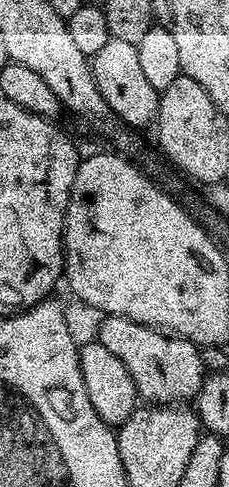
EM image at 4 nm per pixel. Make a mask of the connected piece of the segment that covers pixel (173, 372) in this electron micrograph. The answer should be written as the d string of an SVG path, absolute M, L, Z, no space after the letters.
M114 313L100 319L96 340L101 341L107 351L112 351L125 364L142 402L168 405L188 402L185 401L188 397L189 400L196 398L207 370L200 348L192 341Z

